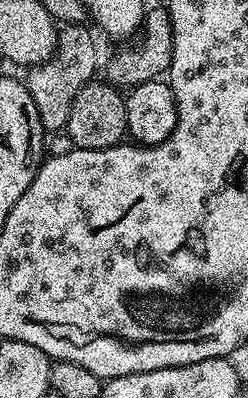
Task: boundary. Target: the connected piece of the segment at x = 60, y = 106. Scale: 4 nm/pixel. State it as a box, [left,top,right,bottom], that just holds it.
[26,24,98,131]

